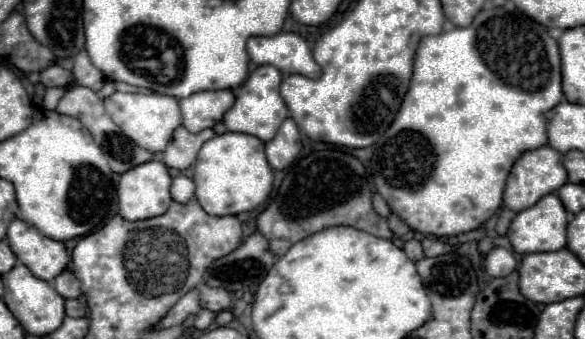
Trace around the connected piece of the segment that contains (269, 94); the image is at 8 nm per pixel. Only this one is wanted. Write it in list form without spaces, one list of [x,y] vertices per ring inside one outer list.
[[[261,65],[257,67],[249,79],[235,89],[235,105],[225,113],[223,123],[227,131],[237,131],[237,133],[247,133],[255,135],[261,141],[269,141],[275,137],[277,129],[281,123],[287,119],[287,105],[279,95],[279,85],[281,85],[281,73],[273,65]]]

